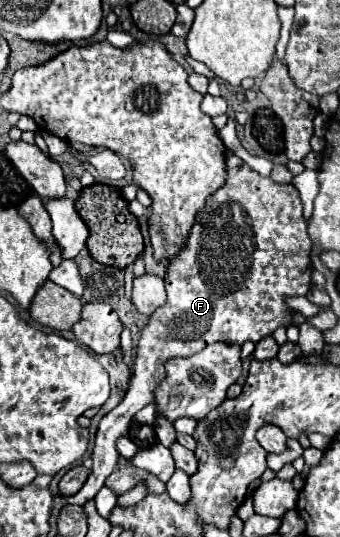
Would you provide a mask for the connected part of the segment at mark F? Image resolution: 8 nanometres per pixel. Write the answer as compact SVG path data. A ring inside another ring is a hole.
M229 155L225 159L225 165L227 165L227 181L223 189L207 197L207 205L203 211L199 211L199 217L195 219L195 225L187 235L187 241L183 241L181 251L167 265L167 275L165 275L167 301L149 317L149 323L141 333L137 357L135 357L135 373L131 377L127 395L99 423L95 435L95 449L91 455L93 457L91 475L75 495L65 499L65 503L85 505L99 493L105 479L113 473L119 461L119 453L115 449L117 439L127 433L133 415L145 405L153 403L153 389L163 381L165 361L169 357L189 357L203 351L205 345L217 341L231 343L231 345L243 345L245 341L257 343L263 337L273 335L277 327L289 327L293 321L293 311L285 303L285 299L295 295L305 297L307 291L311 289L311 275L313 275L313 265L309 259L311 239L307 237L307 223L303 219L299 191L291 183L281 185L275 183L271 177L261 177L257 171L249 169L249 165L235 155Z

